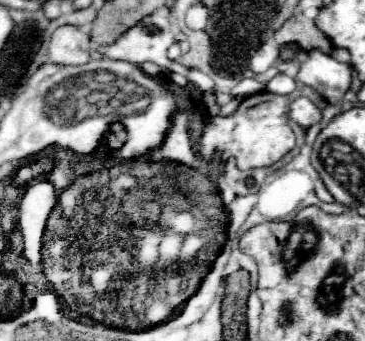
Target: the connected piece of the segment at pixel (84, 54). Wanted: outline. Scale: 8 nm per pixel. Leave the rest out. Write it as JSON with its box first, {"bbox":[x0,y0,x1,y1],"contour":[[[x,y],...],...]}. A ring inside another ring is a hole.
{"bbox":[49,27,91,65],"contour":[[[59,27],[49,45],[49,61],[55,65],[83,65],[89,61],[91,41],[89,35],[77,27]]]}

